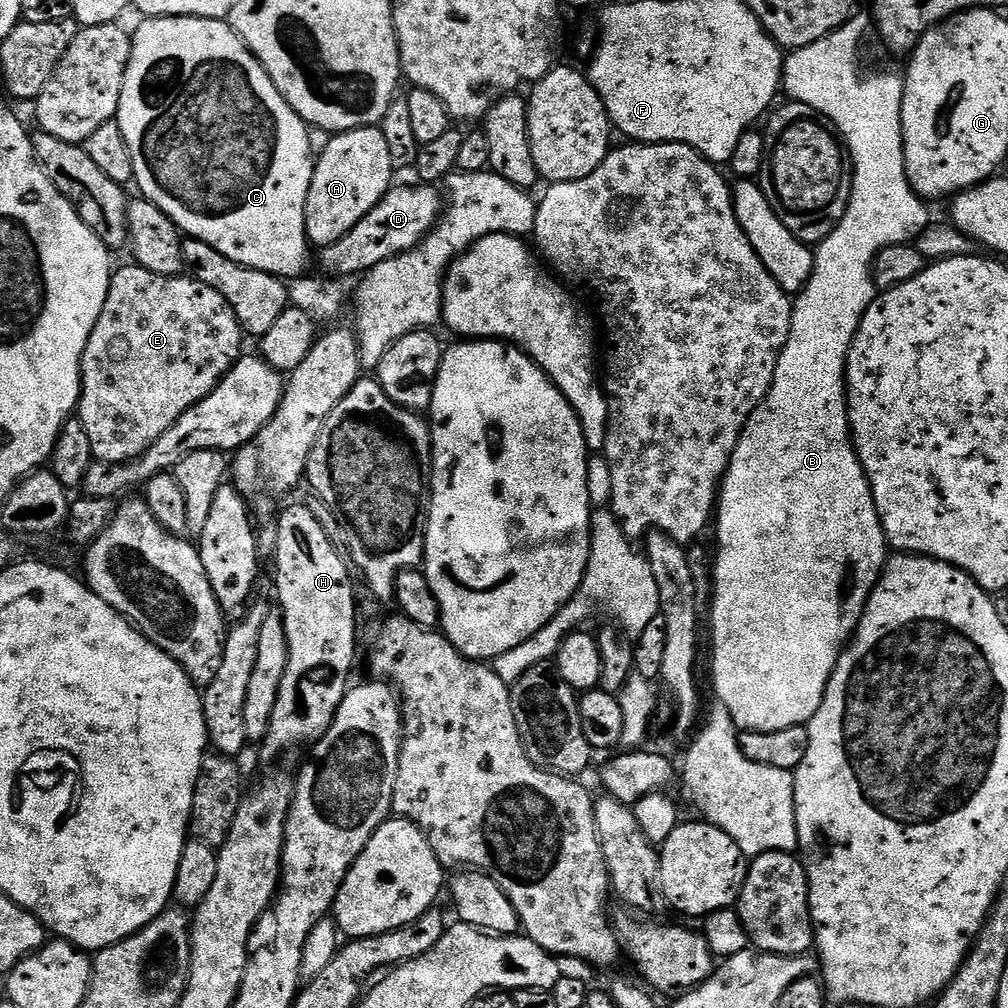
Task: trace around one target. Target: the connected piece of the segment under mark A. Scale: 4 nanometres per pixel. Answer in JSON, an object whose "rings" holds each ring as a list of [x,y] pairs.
{"rings":[[[379,127],[335,133],[330,146],[314,160],[304,215],[309,245],[316,247],[317,244],[317,249],[323,250],[338,242],[338,238],[350,234],[350,230],[354,230],[354,226],[358,226],[393,187],[392,175],[390,146],[386,146],[386,138],[382,138]]]}

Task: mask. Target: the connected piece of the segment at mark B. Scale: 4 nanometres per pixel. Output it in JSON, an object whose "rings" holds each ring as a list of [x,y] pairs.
{"rings":[[[857,11],[855,14],[849,15],[845,19],[843,26],[837,28],[835,32],[832,32],[826,38],[822,38],[818,42],[814,42],[810,46],[802,46],[801,48],[789,51],[784,58],[784,79],[782,81],[783,91],[788,92],[787,99],[789,101],[805,104],[810,106],[814,110],[818,110],[826,118],[830,118],[830,122],[834,125],[837,130],[840,131],[841,138],[844,139],[845,145],[848,150],[849,157],[852,162],[852,193],[850,194],[850,202],[848,203],[848,209],[846,214],[842,218],[842,222],[838,222],[838,226],[833,230],[828,237],[822,243],[815,245],[814,248],[814,259],[812,262],[812,274],[808,279],[808,285],[802,289],[800,293],[795,297],[792,305],[792,325],[790,326],[790,334],[786,338],[786,346],[782,350],[782,354],[778,358],[778,366],[774,370],[774,378],[772,379],[772,385],[770,390],[766,394],[766,398],[761,404],[756,407],[754,414],[750,414],[750,418],[746,422],[746,426],[742,430],[742,434],[738,438],[738,442],[734,446],[734,454],[730,458],[728,463],[728,471],[724,474],[723,484],[718,493],[719,504],[718,504],[718,515],[714,520],[714,532],[716,528],[716,544],[720,549],[714,552],[714,587],[710,593],[710,605],[712,604],[712,684],[716,687],[719,703],[726,706],[726,710],[732,716],[732,721],[736,723],[737,729],[746,732],[773,732],[774,730],[786,730],[790,726],[795,724],[807,725],[808,721],[811,720],[813,714],[818,710],[818,706],[822,702],[824,697],[824,691],[826,686],[830,682],[832,677],[832,671],[836,669],[836,665],[840,662],[840,654],[844,651],[846,645],[851,641],[856,627],[860,625],[860,619],[864,613],[864,608],[868,605],[868,600],[872,596],[872,589],[876,587],[876,583],[880,580],[880,573],[884,570],[886,563],[886,557],[889,555],[890,548],[884,538],[884,527],[880,521],[880,515],[876,509],[876,503],[872,497],[872,487],[868,485],[868,476],[864,473],[864,468],[860,464],[860,459],[856,456],[856,450],[852,447],[852,433],[848,426],[848,393],[846,391],[846,373],[848,370],[848,351],[850,346],[854,342],[854,334],[858,330],[858,326],[862,322],[862,318],[866,314],[868,307],[872,305],[873,300],[878,295],[878,289],[875,282],[872,280],[872,263],[876,260],[876,255],[882,251],[886,246],[891,244],[907,244],[914,241],[916,248],[921,254],[924,255],[925,261],[935,262],[937,260],[949,260],[951,256],[967,256],[973,251],[973,241],[969,240],[963,232],[959,232],[955,226],[951,223],[945,222],[945,224],[932,224],[924,232],[924,227],[928,224],[928,208],[929,205],[925,203],[921,197],[917,196],[913,192],[912,187],[908,185],[908,175],[906,174],[906,166],[904,165],[904,135],[902,134],[902,98],[904,97],[904,81],[899,75],[896,76],[892,72],[868,72],[864,73],[860,69],[860,47],[864,44],[864,39],[868,36],[868,20],[870,24],[870,16],[867,11]]]}

